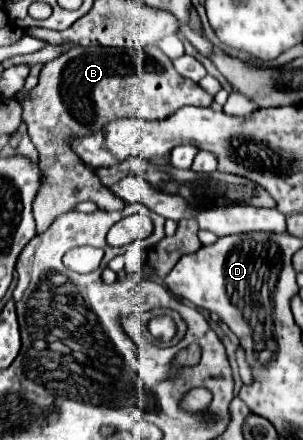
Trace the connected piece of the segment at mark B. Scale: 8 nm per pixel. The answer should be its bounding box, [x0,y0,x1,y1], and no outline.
[19,47,153,233]

